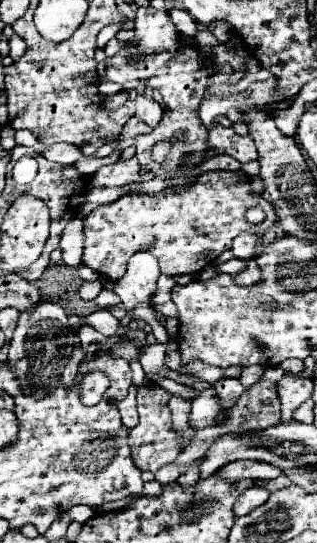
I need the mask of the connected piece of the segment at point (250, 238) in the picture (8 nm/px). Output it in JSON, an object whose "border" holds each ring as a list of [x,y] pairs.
{"border":[[[241,232],[235,240],[233,240],[233,256],[235,258],[253,258],[255,256],[255,248],[257,248],[257,242],[259,242],[259,236],[253,234],[253,232]]]}

